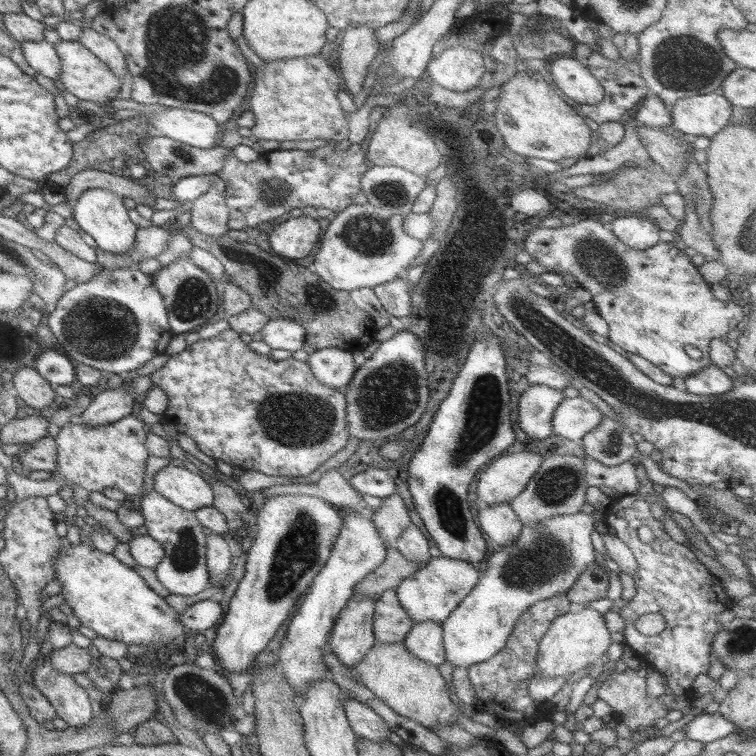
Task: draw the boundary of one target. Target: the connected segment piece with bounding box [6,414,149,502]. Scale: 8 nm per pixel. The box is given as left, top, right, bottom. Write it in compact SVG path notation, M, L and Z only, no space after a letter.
M128 415L116 422L109 424L107 427L102 426L86 426L86 424L66 423L58 431L56 440L57 448L57 466L52 476L48 480L30 480L24 473L9 471L6 480L8 485L14 489L16 494L16 502L25 499L38 498L44 499L50 495L56 495L64 485L78 485L81 489L86 489L90 493L101 492L104 488L118 488L122 490L129 500L137 501L140 496L145 493L147 488L144 476L146 476L146 462L149 453L146 448L146 435L148 435L148 426L144 421L136 418L134 415Z

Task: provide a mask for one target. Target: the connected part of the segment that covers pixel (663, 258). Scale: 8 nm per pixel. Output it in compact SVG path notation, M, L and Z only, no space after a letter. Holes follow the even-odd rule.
M580 220L557 228L533 228L524 238L524 252L528 252L534 258L533 262L542 268L572 276L580 284L580 288L592 294L594 310L609 326L609 340L622 350L645 358L672 378L687 379L694 372L708 366L710 340L726 339L728 332L736 329L738 323L746 319L747 303L738 305L718 300L712 292L711 285L699 274L698 267L692 264L690 256L686 256L677 248L674 241L660 241L644 250L632 249L614 236L601 220ZM685 344L696 346L702 352L701 359L689 357L684 351Z

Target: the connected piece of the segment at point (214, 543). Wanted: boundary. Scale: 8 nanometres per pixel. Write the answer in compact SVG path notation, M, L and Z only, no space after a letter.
M208 532L205 557L208 576L210 576L209 586L216 586L216 584L224 582L224 579L228 576L233 557L230 546L222 536Z

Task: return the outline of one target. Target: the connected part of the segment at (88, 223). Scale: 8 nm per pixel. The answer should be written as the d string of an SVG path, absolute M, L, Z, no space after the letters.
M92 188L86 190L72 205L72 217L76 220L76 224L96 242L100 250L116 256L122 256L130 251L139 228L130 220L128 216L130 204L124 198L102 188Z

